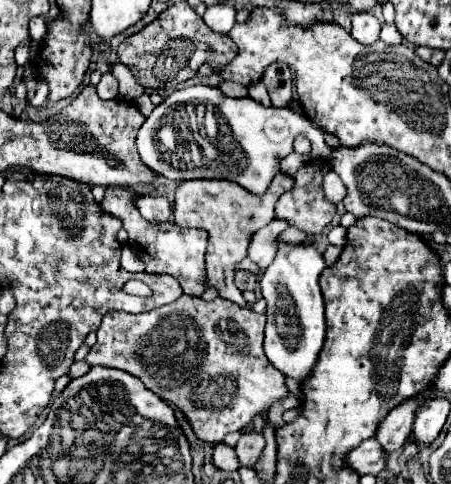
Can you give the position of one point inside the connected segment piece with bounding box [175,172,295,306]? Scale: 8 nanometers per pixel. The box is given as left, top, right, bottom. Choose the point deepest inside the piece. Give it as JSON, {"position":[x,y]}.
{"position":[231,215]}

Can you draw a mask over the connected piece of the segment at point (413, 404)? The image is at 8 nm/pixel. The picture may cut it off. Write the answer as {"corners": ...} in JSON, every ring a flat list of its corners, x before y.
{"corners":[[421,396,419,400,407,400,403,404,399,404,397,408,393,408,387,418,379,424,377,430,377,442,381,444,385,454,391,454,395,450,399,450,403,446,403,442,407,440,407,436,411,434,411,424,413,424,413,414,415,408,421,404]]}

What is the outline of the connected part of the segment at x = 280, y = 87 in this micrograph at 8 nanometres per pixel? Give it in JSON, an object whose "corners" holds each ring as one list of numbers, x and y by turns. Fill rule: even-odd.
{"corners":[[271,64,265,68,261,82,265,84,275,108,283,108,293,100,293,76,285,64]]}

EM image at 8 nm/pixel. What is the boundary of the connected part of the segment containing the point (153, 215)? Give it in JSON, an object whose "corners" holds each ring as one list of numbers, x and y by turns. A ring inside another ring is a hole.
{"corners":[[145,194,137,198,137,208,141,216,149,222,167,222,171,216,171,204,157,194]]}

